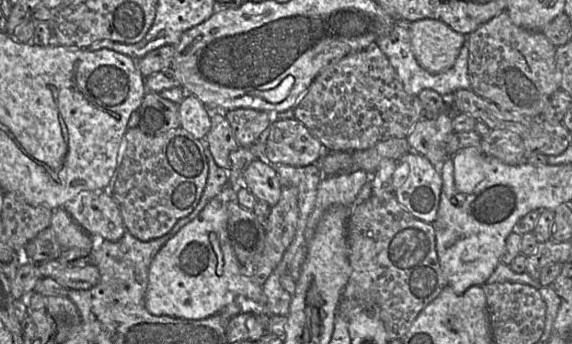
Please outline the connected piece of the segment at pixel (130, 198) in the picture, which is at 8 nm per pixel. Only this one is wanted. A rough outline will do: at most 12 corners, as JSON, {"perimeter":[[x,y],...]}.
{"perimeter":[[127,129],[111,195],[158,239],[198,205],[202,140]]}

